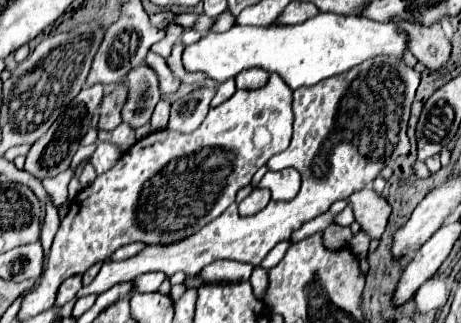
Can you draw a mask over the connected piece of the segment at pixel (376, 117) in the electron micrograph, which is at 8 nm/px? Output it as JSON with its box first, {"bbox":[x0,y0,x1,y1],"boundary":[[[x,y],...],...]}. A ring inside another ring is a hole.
{"bbox":[76,58,420,296],"boundary":[[[374,58],[346,74],[294,90],[292,142],[282,154],[266,162],[268,170],[284,170],[292,166],[302,174],[302,188],[294,200],[270,202],[264,210],[250,217],[239,217],[238,205],[234,202],[216,220],[182,242],[152,244],[128,260],[106,262],[92,284],[80,288],[76,296],[102,294],[118,282],[134,280],[140,274],[156,270],[166,272],[168,277],[178,270],[194,276],[204,266],[220,258],[248,262],[254,266],[260,264],[280,240],[290,238],[304,222],[326,212],[336,200],[344,200],[364,186],[370,186],[388,160],[408,154],[410,140],[406,128],[418,82],[420,74],[406,66],[404,60]]]}

